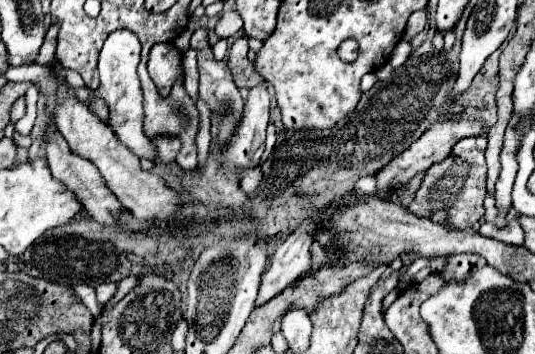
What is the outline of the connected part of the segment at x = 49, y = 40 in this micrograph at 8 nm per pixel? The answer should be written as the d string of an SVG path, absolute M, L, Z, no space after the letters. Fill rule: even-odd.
M51 26L47 30L47 36L45 36L45 42L37 54L37 64L43 64L43 66L51 66L53 64L53 58L55 58L55 44L57 44L57 30Z

